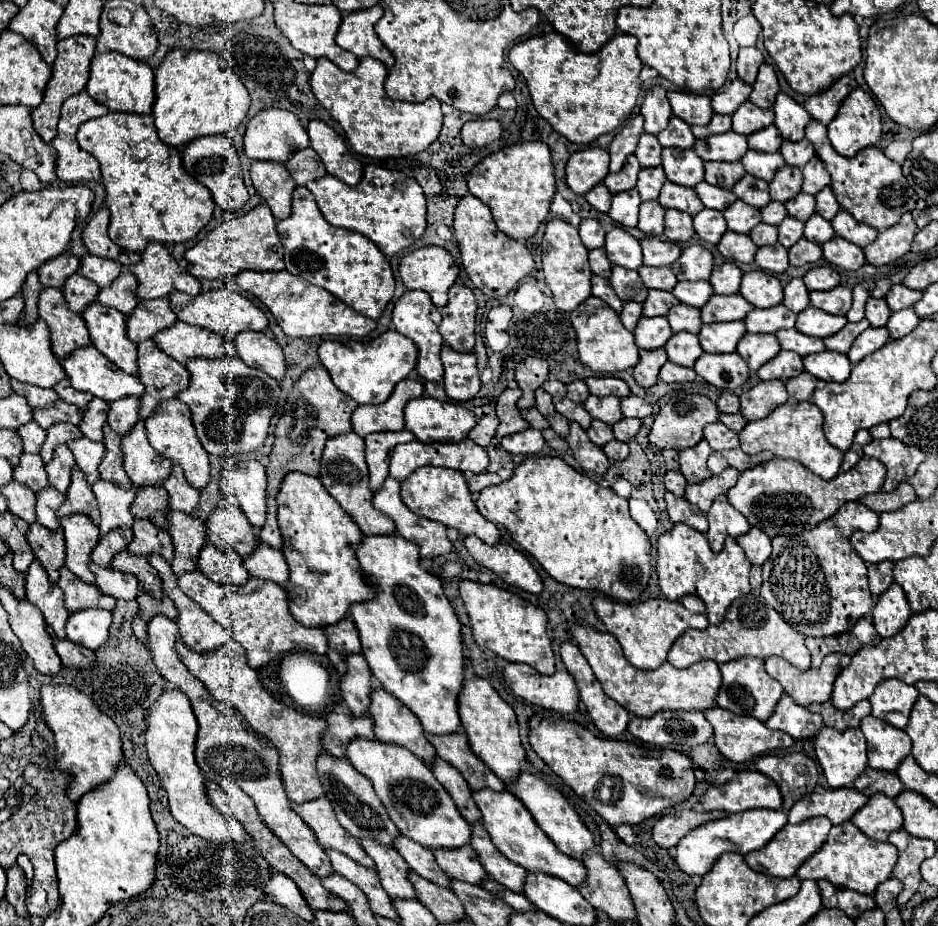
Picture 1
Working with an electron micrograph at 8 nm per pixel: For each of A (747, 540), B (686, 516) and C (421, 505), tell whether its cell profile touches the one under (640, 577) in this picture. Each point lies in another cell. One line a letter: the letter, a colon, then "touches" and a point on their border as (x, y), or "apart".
A: apart
B: apart
C: touches (483, 515)

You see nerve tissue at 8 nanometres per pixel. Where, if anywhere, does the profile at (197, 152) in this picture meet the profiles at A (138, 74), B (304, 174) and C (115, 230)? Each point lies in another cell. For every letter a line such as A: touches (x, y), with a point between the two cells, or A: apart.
A: apart
B: apart
C: touches (195, 178)

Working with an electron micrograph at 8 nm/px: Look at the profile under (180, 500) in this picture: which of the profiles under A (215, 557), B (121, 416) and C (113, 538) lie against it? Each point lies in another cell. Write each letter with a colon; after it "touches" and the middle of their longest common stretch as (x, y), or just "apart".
A: apart
B: apart
C: apart

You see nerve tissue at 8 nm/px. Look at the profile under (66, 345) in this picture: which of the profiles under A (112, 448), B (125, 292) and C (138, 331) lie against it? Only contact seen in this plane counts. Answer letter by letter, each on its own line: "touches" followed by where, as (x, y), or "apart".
A: apart
B: apart
C: apart

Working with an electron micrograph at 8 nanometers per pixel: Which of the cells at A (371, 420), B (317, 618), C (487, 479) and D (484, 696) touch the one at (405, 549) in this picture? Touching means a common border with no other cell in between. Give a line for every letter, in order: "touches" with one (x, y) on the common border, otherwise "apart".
A: apart
B: touches (364, 577)
C: apart
D: touches (457, 705)

